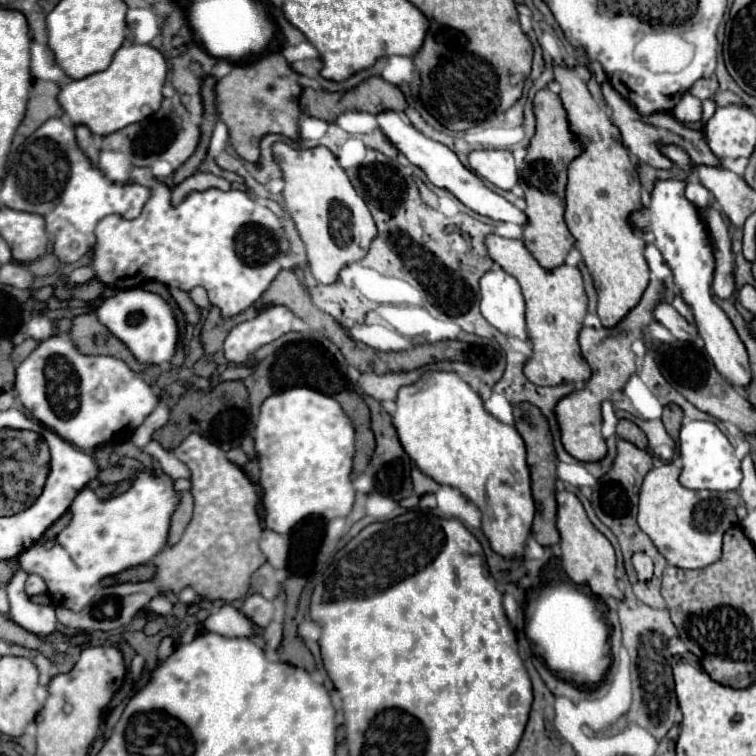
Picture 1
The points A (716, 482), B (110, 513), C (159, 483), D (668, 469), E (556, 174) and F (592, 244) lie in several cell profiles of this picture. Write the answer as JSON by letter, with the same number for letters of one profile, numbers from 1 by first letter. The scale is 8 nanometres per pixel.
{"A":1,"B":2,"C":2,"D":3,"E":4,"F":5}

